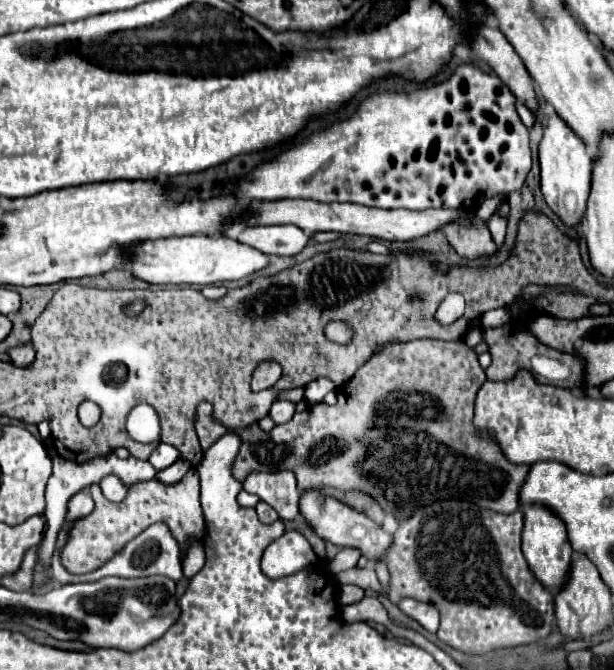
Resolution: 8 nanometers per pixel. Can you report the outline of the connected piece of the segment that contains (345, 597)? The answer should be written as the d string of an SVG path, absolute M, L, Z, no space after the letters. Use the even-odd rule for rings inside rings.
M344 586L340 590L340 604L354 604L358 600L362 600L364 596L364 590L362 588L356 588L356 586Z

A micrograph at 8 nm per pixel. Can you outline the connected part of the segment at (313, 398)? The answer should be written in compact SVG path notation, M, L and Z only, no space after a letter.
M318 378L318 380L314 380L312 384L306 386L304 398L308 400L308 404L318 404L318 402L322 402L322 398L324 398L328 392L332 392L332 390L336 390L336 384L332 384L332 382L326 380L326 378Z

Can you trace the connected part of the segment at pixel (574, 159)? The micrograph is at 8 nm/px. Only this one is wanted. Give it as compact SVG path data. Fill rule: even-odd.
M550 114L544 122L544 136L540 142L540 168L542 168L542 194L548 206L560 216L568 226L578 224L586 212L586 200L590 196L592 182L592 156L584 148L584 142L560 116Z

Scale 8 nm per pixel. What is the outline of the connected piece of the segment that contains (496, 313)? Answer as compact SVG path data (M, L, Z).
M499 308L484 313L481 319L481 325L483 328L498 327L507 323L511 323L512 320L512 314L507 308Z

